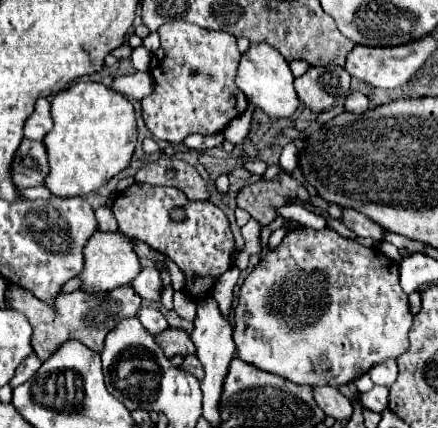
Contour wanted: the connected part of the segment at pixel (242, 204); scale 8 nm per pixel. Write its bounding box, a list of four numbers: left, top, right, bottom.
[237,173,309,225]

